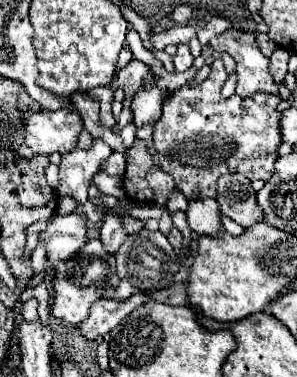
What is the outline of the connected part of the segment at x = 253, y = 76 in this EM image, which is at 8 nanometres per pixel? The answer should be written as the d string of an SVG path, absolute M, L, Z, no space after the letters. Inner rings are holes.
M228 30L216 38L210 40L212 50L228 52L236 60L236 74L238 74L238 86L236 94L242 98L254 96L256 92L278 92L276 82L270 74L270 58L266 58L256 40L254 34L242 32L242 30Z

